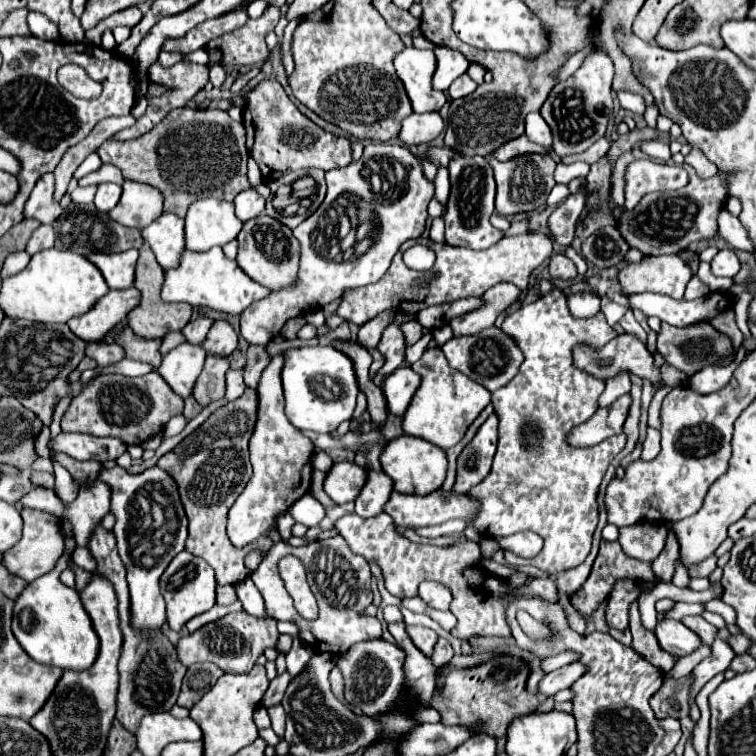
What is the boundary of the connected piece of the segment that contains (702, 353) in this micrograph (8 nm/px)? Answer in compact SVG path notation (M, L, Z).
M662 323L662 329L658 331L658 353L668 365L684 371L686 377L692 377L694 373L708 365L714 365L716 361L736 357L730 337L714 329L712 323L696 323L694 327L670 327L668 323Z

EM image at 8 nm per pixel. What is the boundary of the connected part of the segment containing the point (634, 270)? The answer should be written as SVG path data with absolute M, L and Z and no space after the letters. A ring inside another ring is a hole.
M678 255L646 257L642 263L632 263L618 273L620 291L630 293L662 293L674 299L684 295L692 271Z

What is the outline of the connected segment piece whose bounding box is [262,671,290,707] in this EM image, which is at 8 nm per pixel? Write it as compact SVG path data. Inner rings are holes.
M286 671L284 675L278 675L274 681L270 681L270 687L268 687L268 691L264 693L264 697L262 697L262 705L264 705L264 707L280 705L282 699L284 699L284 693L286 693L288 683L290 683L288 671Z

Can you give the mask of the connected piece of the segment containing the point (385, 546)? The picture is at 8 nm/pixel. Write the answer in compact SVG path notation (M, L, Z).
M356 513L344 515L336 523L338 533L346 539L352 553L374 561L384 575L386 589L398 599L412 597L418 593L422 581L438 581L452 591L450 611L456 615L458 625L450 631L458 639L472 637L512 637L510 625L506 621L506 607L512 603L512 589L506 587L506 579L486 575L480 569L480 549L476 541L464 541L458 545L438 547L438 545L418 545L400 535L394 529L390 515L380 513L372 519L362 519Z

